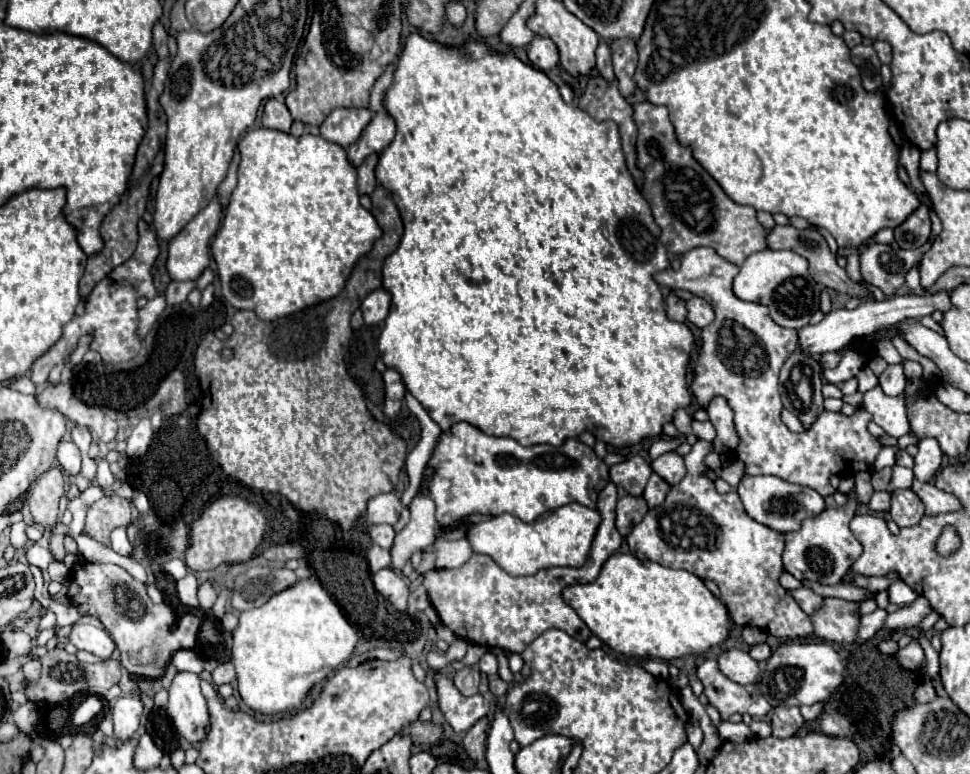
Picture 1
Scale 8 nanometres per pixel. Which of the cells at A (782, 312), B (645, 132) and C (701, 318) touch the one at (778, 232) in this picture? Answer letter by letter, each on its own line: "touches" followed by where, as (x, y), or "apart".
A: touches (802, 257)
B: touches (764, 239)
C: apart

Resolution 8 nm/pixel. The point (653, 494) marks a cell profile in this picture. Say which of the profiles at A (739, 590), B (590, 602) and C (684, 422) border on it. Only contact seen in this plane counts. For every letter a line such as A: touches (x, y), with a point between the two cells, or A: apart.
A: touches (663, 501)
B: apart
C: apart

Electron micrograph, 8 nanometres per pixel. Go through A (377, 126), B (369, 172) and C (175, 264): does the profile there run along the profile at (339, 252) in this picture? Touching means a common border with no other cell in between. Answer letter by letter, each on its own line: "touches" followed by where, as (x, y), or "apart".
A: touches (349, 160)
B: touches (356, 182)
C: touches (216, 232)

